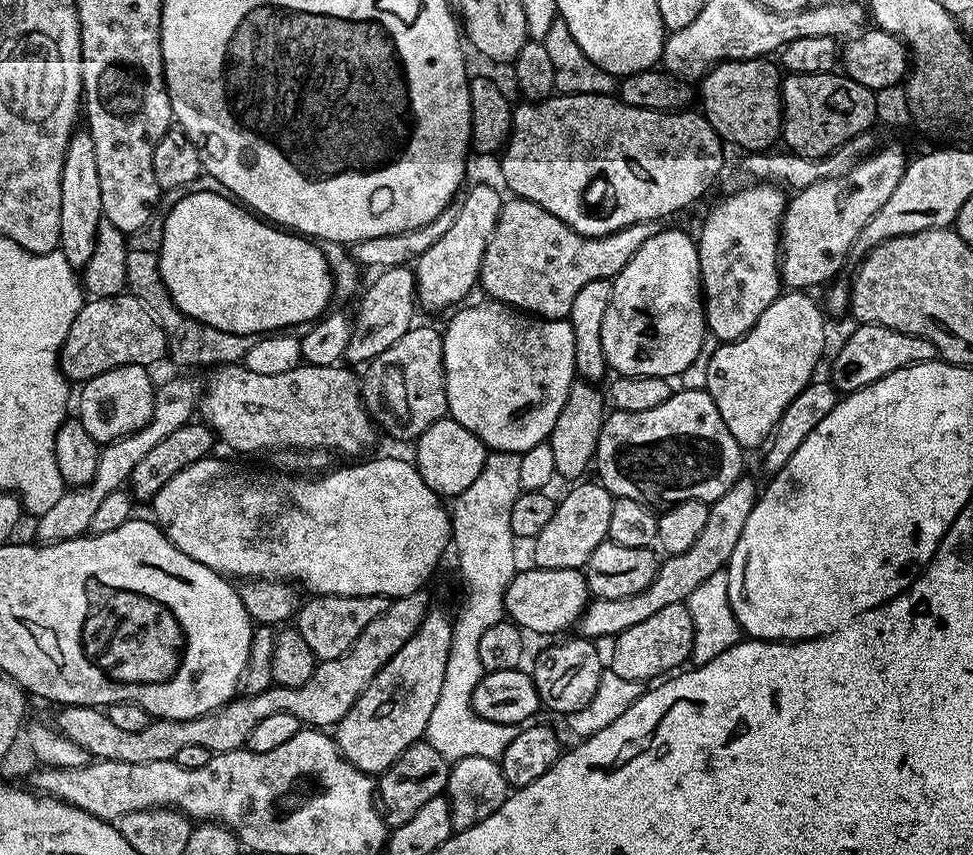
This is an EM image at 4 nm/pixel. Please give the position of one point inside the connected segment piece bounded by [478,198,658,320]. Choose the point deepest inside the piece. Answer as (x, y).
(534, 262)

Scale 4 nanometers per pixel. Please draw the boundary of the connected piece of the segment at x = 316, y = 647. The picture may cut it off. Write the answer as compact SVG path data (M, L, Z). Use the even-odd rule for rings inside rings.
M317 596L305 599L301 603L295 617L294 627L302 634L302 639L314 650L317 661L338 658L350 650L350 646L382 614L388 609L390 600L386 596Z

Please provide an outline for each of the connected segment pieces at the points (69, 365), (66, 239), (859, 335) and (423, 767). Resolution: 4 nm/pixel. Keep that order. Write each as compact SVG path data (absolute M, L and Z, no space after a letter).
M98 296L78 310L78 318L74 318L74 326L70 326L70 334L60 347L60 372L70 382L83 382L118 366L153 366L167 355L168 343L160 321L150 315L137 296Z
M87 130L73 132L66 158L62 162L62 218L60 219L60 247L66 262L75 270L82 270L94 254L98 222L102 219L102 186L98 186L98 162L94 158L94 138Z
M857 323L855 327L832 360L830 383L834 385L837 393L857 392L886 378L886 374L894 374L894 370L902 370L912 364L924 364L927 360L937 359L936 347L917 336L902 334L898 330L890 330L877 324Z
M421 738L411 744L384 772L378 776L378 804L382 809L385 824L389 829L402 826L430 802L430 798L445 795L448 787L448 770L450 761L442 758L434 746L430 746L427 740Z

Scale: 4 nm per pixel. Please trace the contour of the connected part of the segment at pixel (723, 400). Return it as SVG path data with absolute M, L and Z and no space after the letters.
M804 290L785 291L774 303L766 306L762 318L754 322L747 334L721 343L714 350L714 358L710 358L706 391L714 406L718 406L718 414L722 414L722 422L726 422L726 430L734 434L741 449L759 449L775 432L778 418L782 418L782 410L786 410L786 406L790 406L790 402L794 402L794 398L798 398L798 394L802 394L805 386L811 384L817 375L816 363L824 352L826 316L821 305L817 301L815 304L808 296L811 295Z

